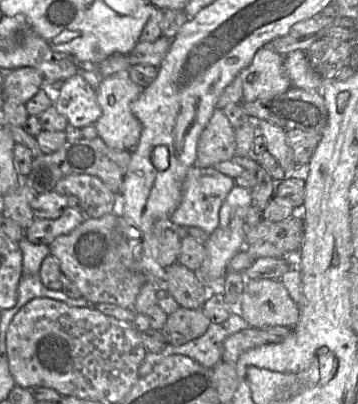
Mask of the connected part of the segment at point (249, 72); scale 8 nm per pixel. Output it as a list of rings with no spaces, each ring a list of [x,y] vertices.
[[[272,48],[259,49],[251,63],[239,73],[243,101],[270,99],[287,92],[292,82],[285,73],[283,61],[284,56]]]

